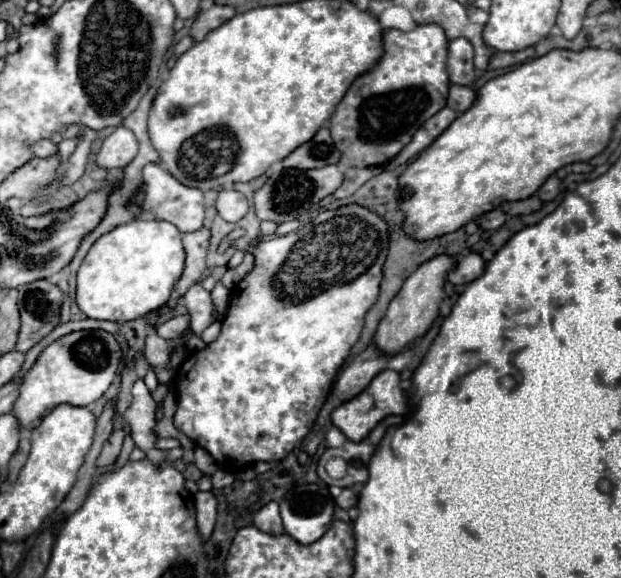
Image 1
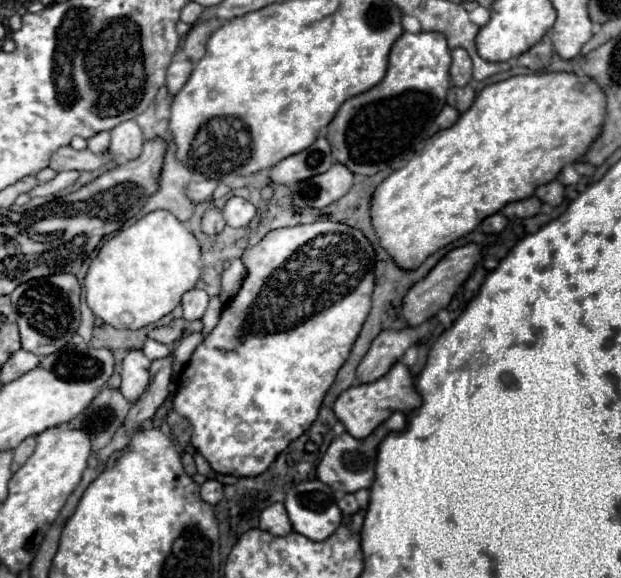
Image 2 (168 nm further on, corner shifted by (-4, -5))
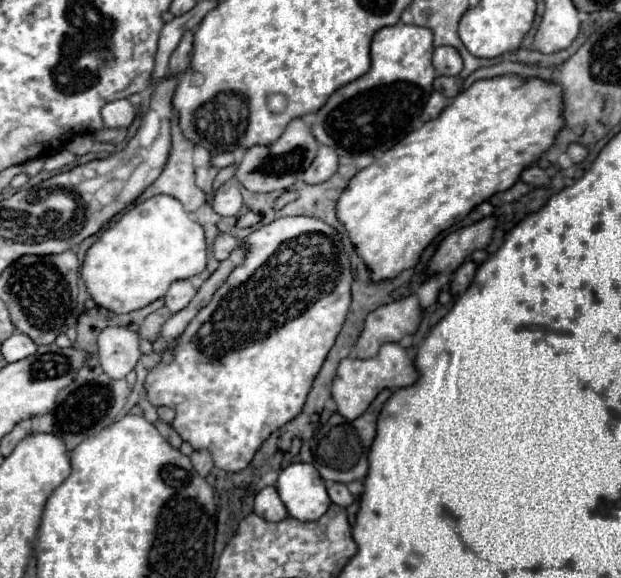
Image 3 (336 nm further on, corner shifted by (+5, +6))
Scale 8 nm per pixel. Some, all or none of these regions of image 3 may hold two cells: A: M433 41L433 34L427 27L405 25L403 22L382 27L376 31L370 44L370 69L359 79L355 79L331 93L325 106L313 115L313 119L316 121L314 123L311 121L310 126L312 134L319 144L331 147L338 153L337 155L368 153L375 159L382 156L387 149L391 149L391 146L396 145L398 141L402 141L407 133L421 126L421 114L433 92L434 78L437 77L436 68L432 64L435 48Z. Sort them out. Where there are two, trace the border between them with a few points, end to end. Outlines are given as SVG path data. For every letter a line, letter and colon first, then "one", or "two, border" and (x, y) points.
A: one

